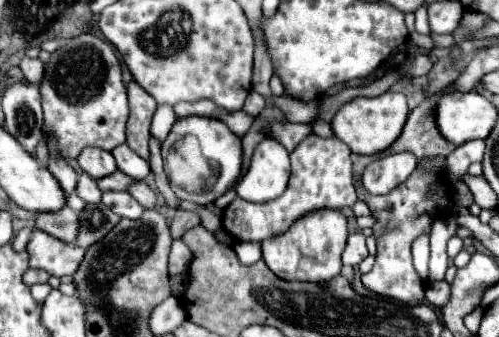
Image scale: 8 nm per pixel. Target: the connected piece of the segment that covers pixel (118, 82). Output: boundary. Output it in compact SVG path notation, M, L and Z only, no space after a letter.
M81 34L63 42L47 62L41 96L45 130L55 132L65 158L77 158L87 146L113 150L125 142L125 118L129 116L127 92L119 58L109 42L93 34Z

